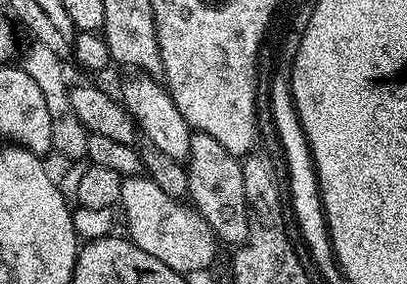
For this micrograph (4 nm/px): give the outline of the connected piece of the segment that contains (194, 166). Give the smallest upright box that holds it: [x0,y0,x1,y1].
[185,132,249,248]

